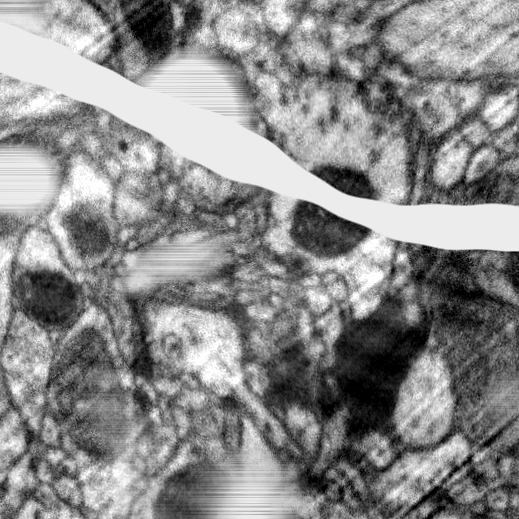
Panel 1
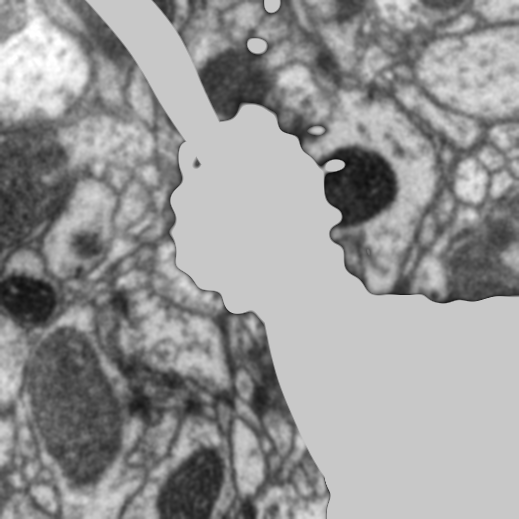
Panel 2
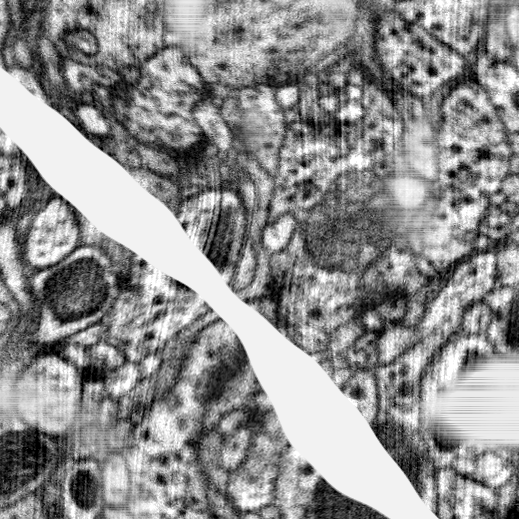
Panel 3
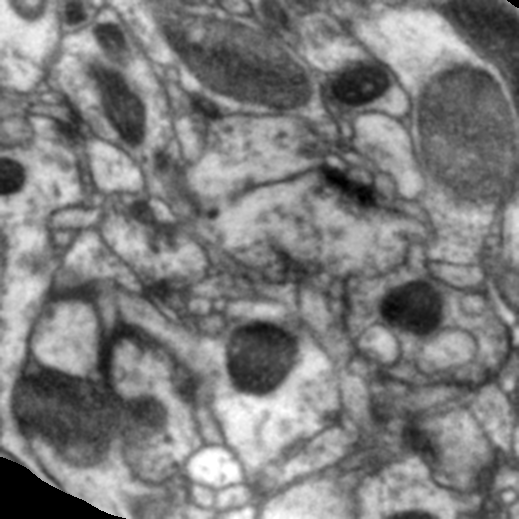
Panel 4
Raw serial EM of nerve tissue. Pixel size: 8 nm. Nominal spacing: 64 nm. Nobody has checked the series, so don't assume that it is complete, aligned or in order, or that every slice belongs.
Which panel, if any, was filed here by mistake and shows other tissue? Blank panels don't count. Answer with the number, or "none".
3

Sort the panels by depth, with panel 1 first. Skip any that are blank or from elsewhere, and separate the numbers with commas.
1, 2, 4

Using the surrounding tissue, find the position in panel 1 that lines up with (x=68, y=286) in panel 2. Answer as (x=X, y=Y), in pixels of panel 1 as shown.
(x=82, y=280)

